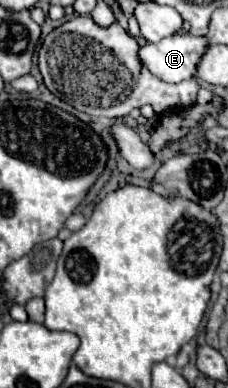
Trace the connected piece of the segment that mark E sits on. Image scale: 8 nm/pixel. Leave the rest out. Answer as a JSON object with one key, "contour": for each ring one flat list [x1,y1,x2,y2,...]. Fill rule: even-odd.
{"contour":[[177,33,173,37,167,37,159,43,147,43,141,47,139,57,141,63,159,79,167,81,167,83,179,83,185,79,191,79,197,71,197,63,201,63,201,55,205,55,209,47,209,41,205,37,193,37,189,33]]}

